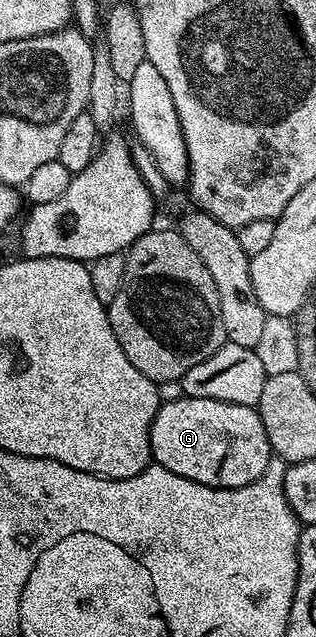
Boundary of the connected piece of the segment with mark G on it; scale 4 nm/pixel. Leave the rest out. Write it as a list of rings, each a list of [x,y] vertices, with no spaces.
[[[182,395],[181,399],[175,402],[164,402],[161,407],[157,409],[155,418],[149,427],[149,447],[147,452],[148,455],[153,455],[153,457],[151,457],[152,463],[171,470],[171,474],[179,474],[183,478],[191,478],[191,482],[199,482],[203,486],[211,486],[212,488],[238,488],[239,486],[247,486],[251,482],[258,480],[261,475],[264,474],[271,459],[267,431],[265,431],[263,422],[260,420],[260,414],[257,408],[239,406],[231,402],[219,402],[211,398],[191,398],[187,395]]]

